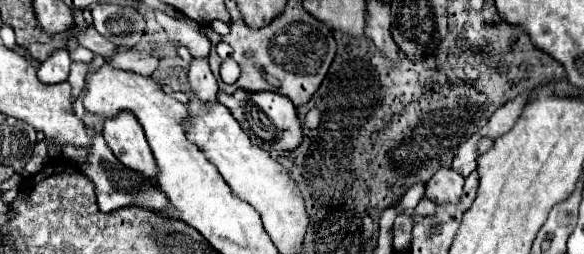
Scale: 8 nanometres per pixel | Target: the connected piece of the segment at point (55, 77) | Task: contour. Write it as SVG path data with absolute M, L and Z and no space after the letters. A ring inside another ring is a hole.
M55 49L45 61L39 63L37 75L43 83L61 83L69 75L69 65L71 59L67 49Z

